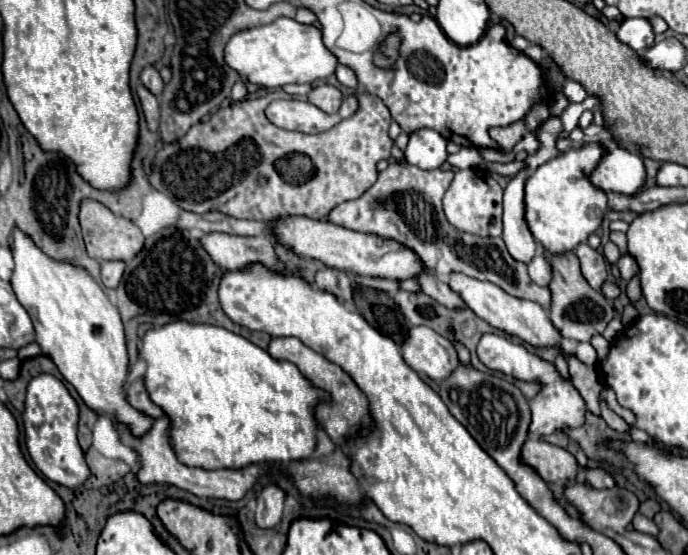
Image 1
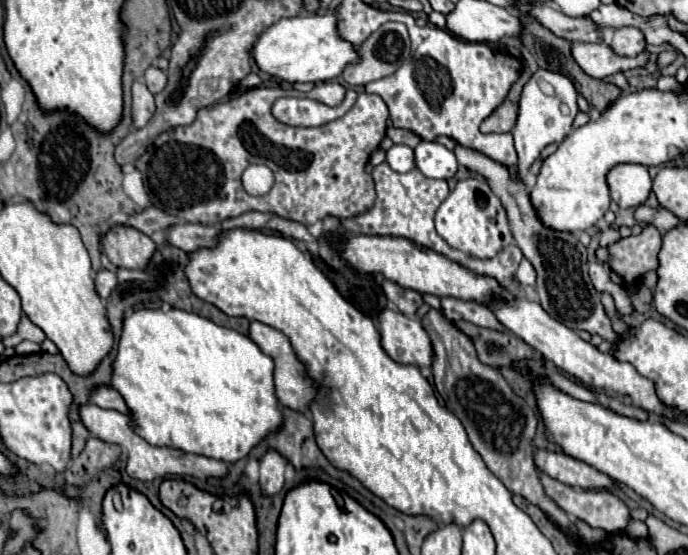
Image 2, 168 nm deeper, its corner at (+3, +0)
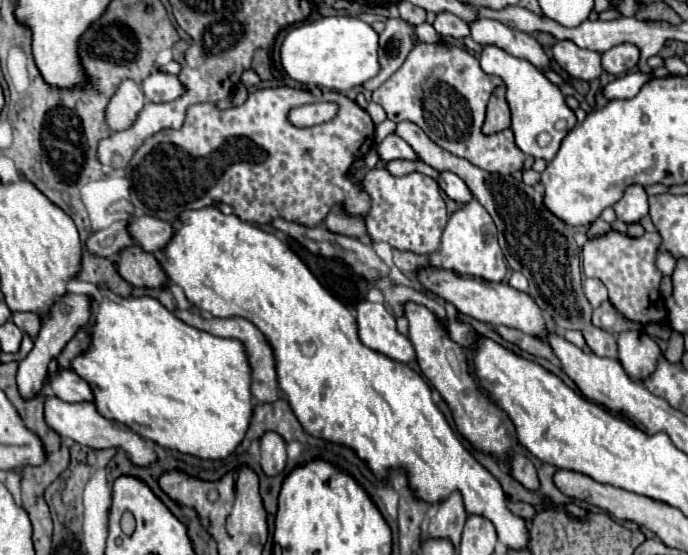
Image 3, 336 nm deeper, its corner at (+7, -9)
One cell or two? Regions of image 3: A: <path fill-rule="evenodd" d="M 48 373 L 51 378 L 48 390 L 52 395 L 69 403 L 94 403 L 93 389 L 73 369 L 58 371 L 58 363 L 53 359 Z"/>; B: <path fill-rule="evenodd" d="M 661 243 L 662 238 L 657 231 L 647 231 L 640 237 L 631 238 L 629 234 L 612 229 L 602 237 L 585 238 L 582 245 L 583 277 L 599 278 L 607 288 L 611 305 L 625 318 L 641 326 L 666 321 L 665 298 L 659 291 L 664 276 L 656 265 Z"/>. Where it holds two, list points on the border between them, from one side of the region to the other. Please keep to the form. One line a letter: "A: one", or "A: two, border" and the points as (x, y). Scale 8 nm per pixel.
A: one
B: one

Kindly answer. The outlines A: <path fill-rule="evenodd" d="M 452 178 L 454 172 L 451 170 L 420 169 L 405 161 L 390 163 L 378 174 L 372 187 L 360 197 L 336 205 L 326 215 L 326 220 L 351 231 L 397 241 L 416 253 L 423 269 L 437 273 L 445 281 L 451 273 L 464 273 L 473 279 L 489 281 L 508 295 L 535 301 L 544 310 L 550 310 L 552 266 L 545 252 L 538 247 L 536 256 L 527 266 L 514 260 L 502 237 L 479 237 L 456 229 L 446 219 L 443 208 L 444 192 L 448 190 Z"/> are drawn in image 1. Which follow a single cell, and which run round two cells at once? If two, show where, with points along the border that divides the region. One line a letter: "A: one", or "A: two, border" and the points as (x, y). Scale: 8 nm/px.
A: two, border (527, 266), (529, 278), (539, 286), (548, 287)

